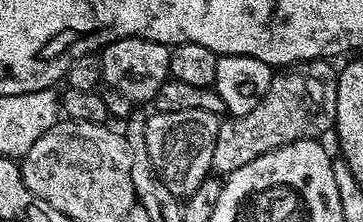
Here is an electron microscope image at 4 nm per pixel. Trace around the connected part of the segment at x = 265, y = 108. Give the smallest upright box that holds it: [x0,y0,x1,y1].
[212,59,338,177]

